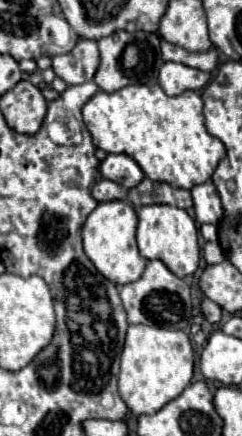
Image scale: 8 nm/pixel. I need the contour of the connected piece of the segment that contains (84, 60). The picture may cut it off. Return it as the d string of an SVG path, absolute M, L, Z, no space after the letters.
M78 40L74 50L52 58L52 70L68 86L82 84L94 78L100 64L98 46L92 40Z

